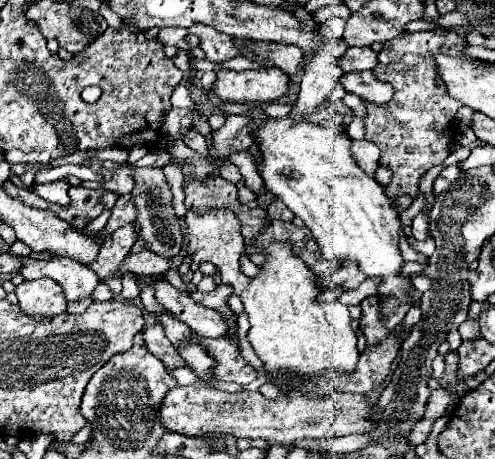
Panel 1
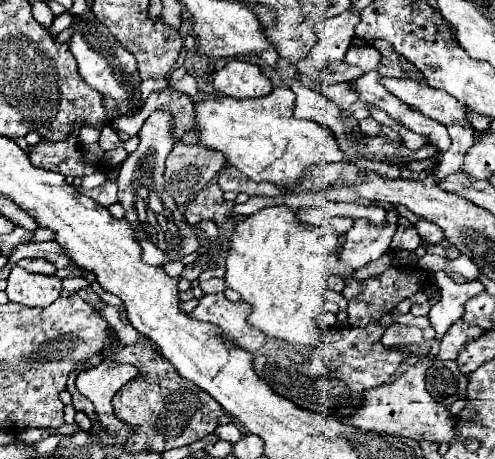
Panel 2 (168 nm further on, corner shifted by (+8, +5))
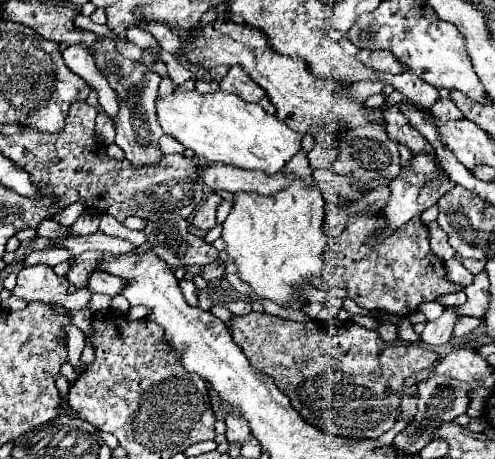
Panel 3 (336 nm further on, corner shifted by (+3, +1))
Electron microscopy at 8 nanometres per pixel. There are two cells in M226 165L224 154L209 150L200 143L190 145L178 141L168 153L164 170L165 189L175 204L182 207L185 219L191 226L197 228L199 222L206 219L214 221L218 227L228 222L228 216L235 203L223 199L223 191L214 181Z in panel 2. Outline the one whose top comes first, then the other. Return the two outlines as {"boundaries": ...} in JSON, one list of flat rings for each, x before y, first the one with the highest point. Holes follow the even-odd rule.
{"boundaries":[[[178,141,172,151,168,153,165,161,164,185,168,195,174,199,179,207,186,205,189,200,193,200,197,193,207,187,209,183,216,180,217,174,227,165,224,154,212,151,200,143,190,145]],[[216,181,209,183,207,187,197,193,193,200,189,200,182,206,185,219,191,226,197,228,201,220,210,219,218,227,228,222,228,216,235,206,234,202,223,199,223,191]]]}

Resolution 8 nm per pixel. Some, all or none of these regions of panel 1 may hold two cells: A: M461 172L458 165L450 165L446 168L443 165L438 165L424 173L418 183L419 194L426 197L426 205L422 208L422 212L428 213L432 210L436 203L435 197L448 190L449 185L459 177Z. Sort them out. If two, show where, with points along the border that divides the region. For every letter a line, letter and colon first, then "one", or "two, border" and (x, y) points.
A: two, border (444, 168), (433, 181), (431, 190), (435, 196)

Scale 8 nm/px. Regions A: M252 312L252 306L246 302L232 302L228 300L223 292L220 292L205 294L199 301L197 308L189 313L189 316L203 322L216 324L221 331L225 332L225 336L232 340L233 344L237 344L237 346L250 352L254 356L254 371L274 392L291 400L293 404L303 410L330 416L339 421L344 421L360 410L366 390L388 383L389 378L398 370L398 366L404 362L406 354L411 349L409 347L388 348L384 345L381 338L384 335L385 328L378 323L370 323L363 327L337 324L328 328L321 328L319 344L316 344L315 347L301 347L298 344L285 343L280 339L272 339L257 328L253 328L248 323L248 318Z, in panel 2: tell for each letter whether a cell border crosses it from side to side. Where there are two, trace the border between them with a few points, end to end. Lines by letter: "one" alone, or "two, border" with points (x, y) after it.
A: one

